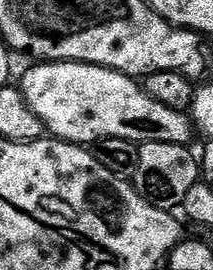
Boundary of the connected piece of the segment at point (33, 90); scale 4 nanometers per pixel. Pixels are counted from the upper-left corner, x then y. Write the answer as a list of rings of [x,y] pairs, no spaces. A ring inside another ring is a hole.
[[[36,62],[17,83],[25,101],[37,113],[44,128],[54,138],[63,139],[66,143],[94,145],[103,139],[120,138],[121,141],[136,145],[145,143],[182,143],[190,144],[191,138],[197,135],[197,128],[188,112],[168,109],[161,101],[153,101],[147,92],[132,76],[122,75],[108,67],[98,67],[92,63],[45,63]]]

